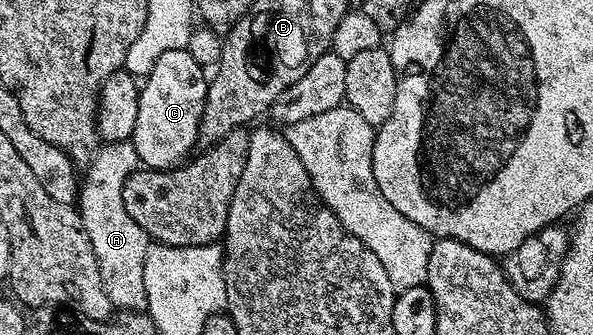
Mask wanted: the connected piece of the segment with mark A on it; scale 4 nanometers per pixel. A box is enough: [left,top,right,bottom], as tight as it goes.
[78,140,151,313]

